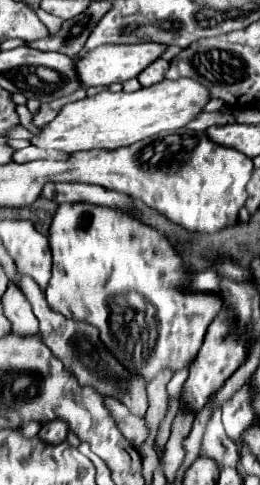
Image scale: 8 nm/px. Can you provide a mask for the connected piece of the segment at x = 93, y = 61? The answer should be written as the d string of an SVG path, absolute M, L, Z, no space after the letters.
M130 44L130 46L98 46L92 52L86 52L84 56L74 60L74 70L78 74L78 80L82 84L82 88L90 88L90 86L110 86L114 82L126 82L130 78L136 78L138 72L142 72L152 60L156 60L162 52L166 50L166 46L160 44Z

